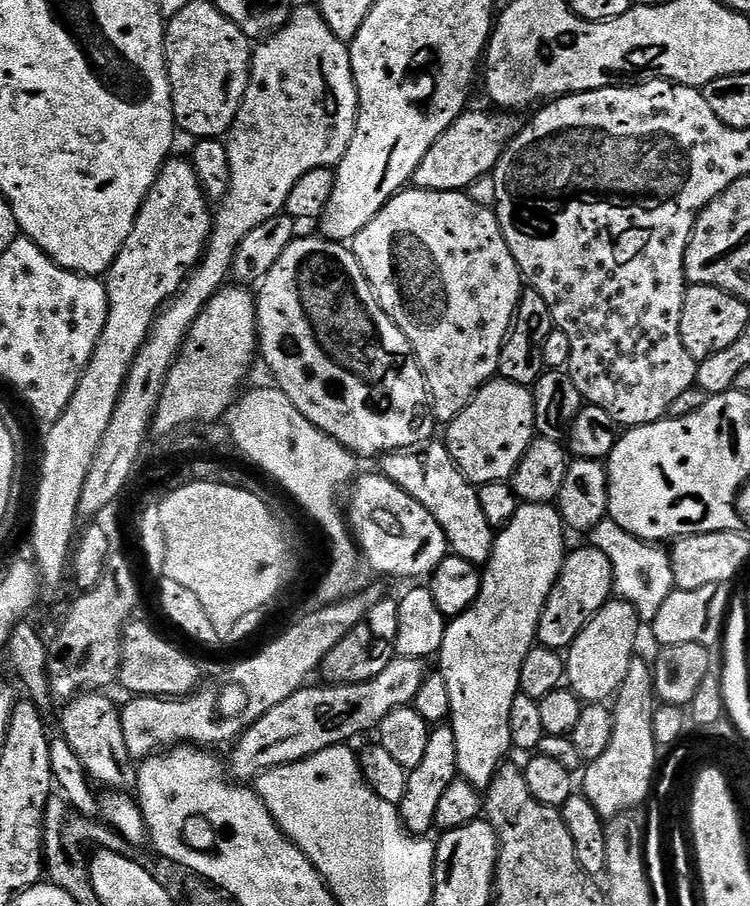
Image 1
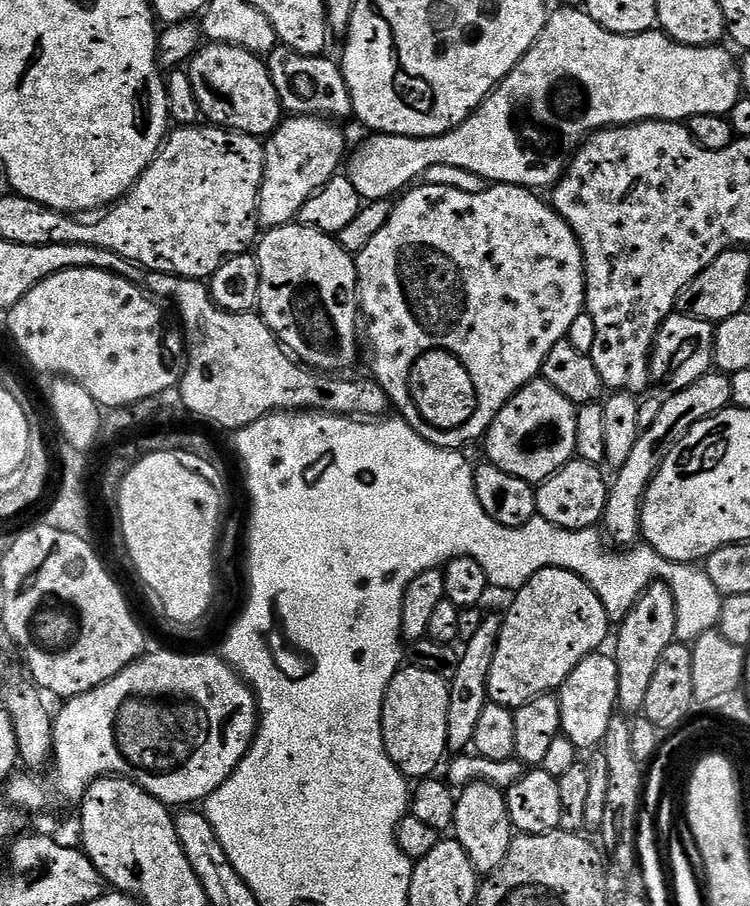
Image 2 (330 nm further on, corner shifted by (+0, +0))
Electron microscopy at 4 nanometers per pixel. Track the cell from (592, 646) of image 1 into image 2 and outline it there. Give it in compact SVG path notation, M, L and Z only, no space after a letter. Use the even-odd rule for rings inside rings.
M593 654L586 657L566 678L558 690L560 702L560 731L570 738L578 750L603 745L606 738L606 726L610 726L618 705L618 666L611 655Z

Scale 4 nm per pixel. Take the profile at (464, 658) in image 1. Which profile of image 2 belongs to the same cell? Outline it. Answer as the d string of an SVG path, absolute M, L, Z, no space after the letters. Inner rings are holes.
M467 784L459 789L454 810L454 838L466 850L477 873L490 874L502 864L512 845L514 829L508 817L508 801L505 793L493 784Z

